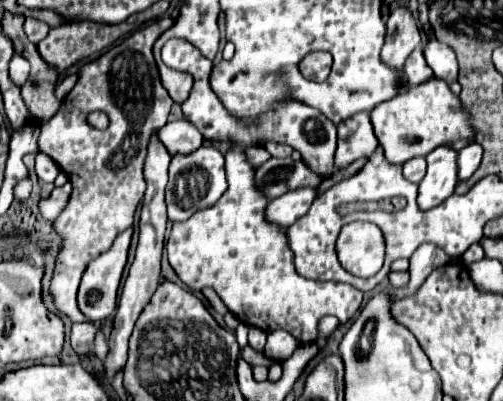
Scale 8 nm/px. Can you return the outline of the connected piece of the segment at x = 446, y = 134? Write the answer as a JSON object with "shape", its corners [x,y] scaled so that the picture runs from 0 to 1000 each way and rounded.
{"shape":[[[871,195],[807,219],[779,249],[748,264],[736,289],[767,399],[779,409],[803,409],[827,389],[851,389],[871,364],[891,364],[911,379],[911,369],[942,359],[946,329],[934,304],[934,284],[922,279],[915,244],[895,229],[891,209]]]}

